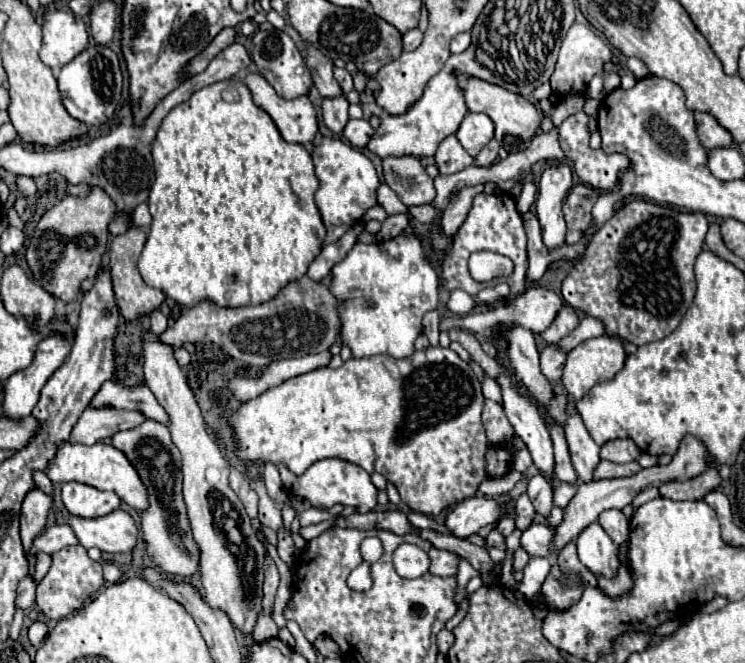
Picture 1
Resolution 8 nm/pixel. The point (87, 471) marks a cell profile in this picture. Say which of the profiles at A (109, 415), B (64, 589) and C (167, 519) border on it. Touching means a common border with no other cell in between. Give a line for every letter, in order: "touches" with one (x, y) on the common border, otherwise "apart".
A: touches (88, 444)
B: apart
C: touches (137, 472)

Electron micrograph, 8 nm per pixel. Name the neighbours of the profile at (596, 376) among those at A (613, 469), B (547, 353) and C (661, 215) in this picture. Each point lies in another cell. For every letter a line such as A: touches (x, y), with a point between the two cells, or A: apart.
A: apart
B: touches (563, 368)
C: touches (615, 336)

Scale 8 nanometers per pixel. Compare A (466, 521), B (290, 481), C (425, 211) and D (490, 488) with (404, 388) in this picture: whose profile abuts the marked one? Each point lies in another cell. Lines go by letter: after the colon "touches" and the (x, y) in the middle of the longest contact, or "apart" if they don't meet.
A: touches (463, 500)
B: touches (320, 460)
C: apart
D: touches (479, 484)

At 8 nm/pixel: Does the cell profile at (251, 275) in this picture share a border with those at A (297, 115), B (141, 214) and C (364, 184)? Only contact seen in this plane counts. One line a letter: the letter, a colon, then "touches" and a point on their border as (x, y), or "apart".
A: touches (270, 116)
B: touches (149, 214)
C: touches (314, 197)

